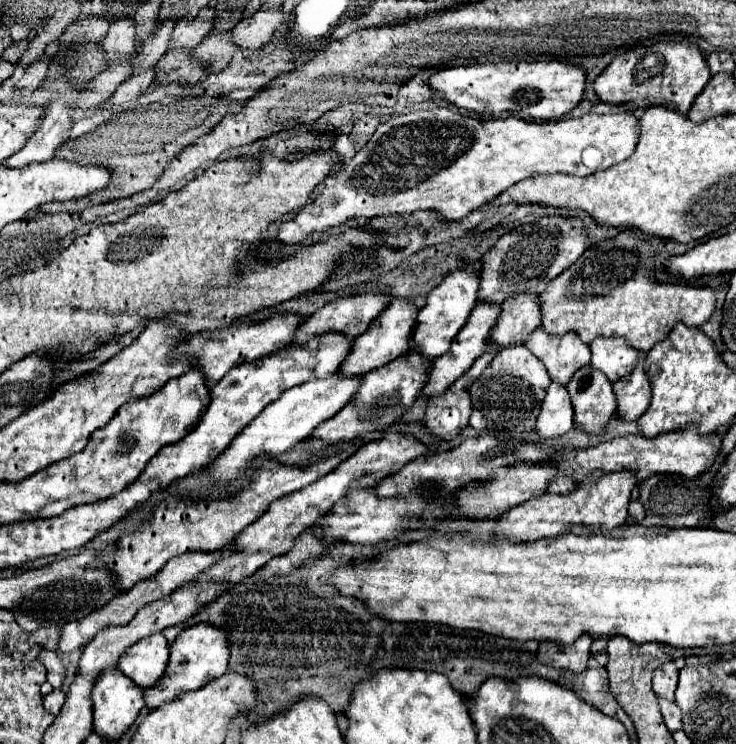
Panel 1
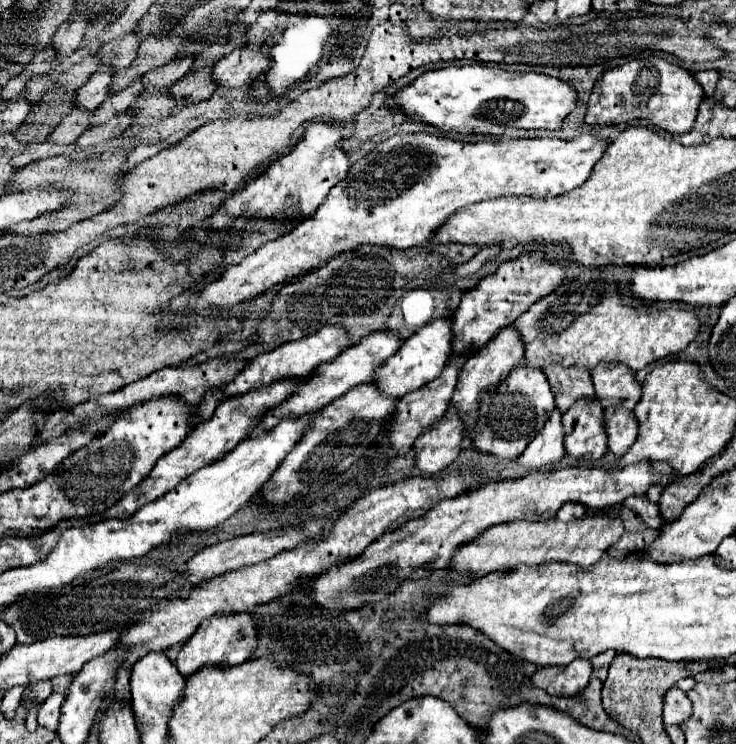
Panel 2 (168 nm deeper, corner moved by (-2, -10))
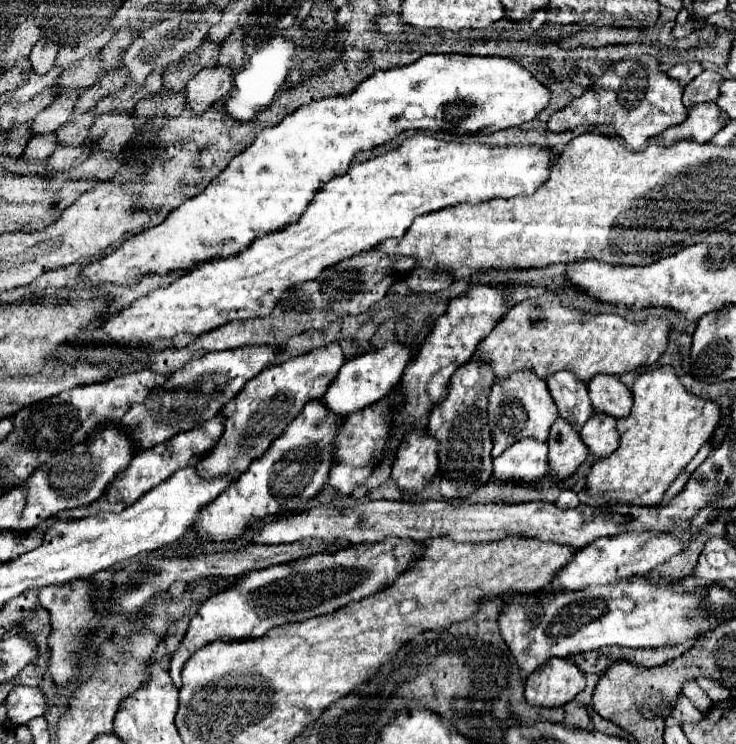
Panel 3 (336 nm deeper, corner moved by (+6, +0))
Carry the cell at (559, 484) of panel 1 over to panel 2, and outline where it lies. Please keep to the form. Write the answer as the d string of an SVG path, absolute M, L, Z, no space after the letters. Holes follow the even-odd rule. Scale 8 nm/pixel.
M565 502L565 504L559 508L557 518L563 520L563 522L569 522L569 520L581 518L585 512L587 512L587 506L583 506L583 504L579 504L579 502Z

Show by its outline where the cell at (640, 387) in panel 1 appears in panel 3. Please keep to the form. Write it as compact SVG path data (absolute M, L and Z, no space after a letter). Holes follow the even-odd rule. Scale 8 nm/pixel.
M595 412L589 418L589 422L583 426L581 440L589 448L589 454L593 454L597 460L607 458L619 446L619 434L615 428L615 418L609 418L605 414Z

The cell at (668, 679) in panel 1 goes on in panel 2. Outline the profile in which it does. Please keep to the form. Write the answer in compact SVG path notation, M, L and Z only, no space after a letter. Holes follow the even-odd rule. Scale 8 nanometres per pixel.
M677 686L669 688L663 698L663 722L679 726L689 718L689 712L691 712L691 700L687 698L687 694Z

